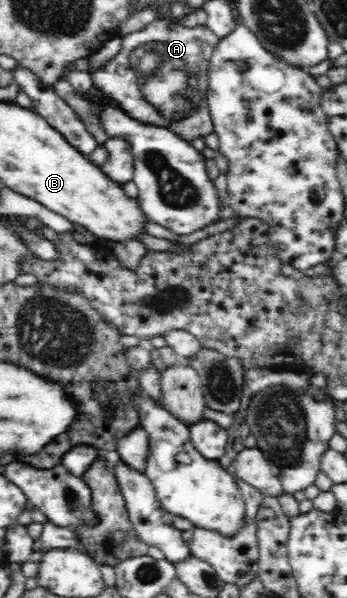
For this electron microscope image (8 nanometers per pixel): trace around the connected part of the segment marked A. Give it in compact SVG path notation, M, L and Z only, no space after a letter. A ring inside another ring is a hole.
M157 17L143 29L121 36L120 52L97 72L92 73L93 83L111 102L139 122L155 127L155 130L171 131L181 135L184 141L195 141L215 132L207 100L208 67L217 36L205 26L185 27L182 23L169 23Z

